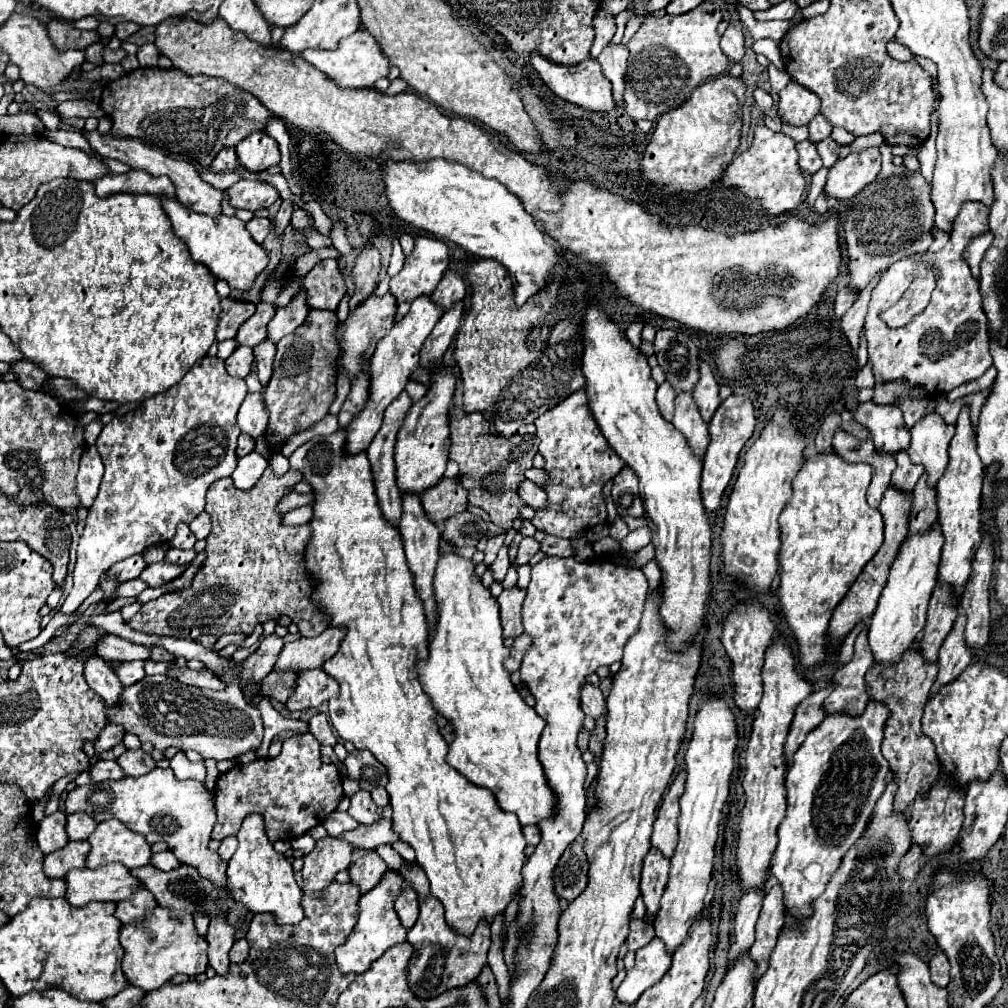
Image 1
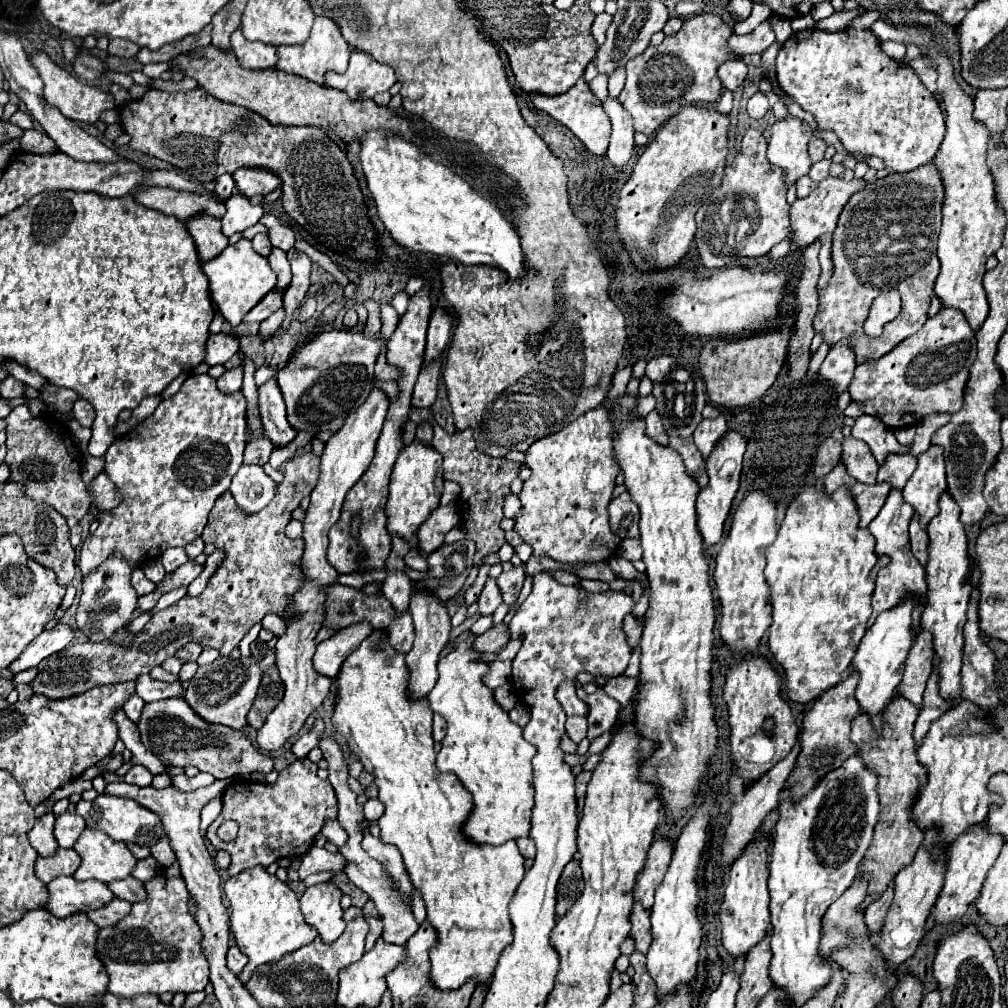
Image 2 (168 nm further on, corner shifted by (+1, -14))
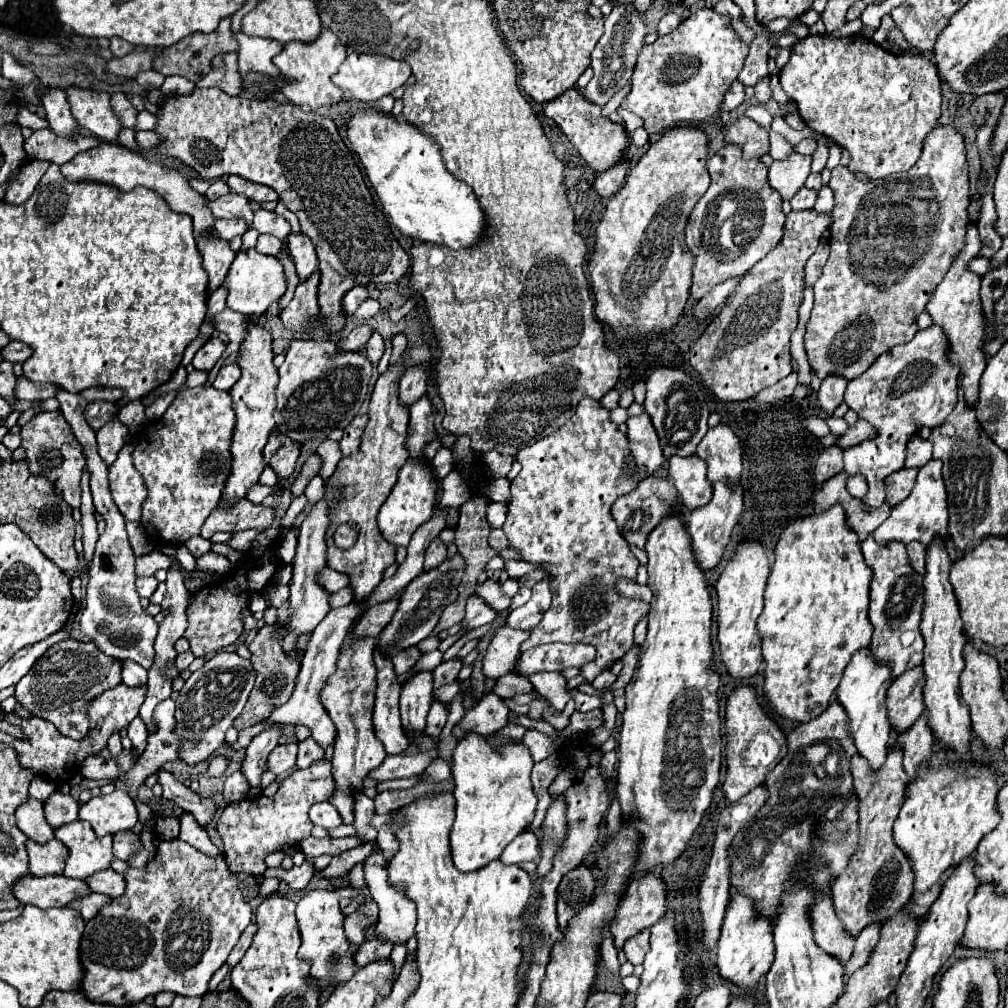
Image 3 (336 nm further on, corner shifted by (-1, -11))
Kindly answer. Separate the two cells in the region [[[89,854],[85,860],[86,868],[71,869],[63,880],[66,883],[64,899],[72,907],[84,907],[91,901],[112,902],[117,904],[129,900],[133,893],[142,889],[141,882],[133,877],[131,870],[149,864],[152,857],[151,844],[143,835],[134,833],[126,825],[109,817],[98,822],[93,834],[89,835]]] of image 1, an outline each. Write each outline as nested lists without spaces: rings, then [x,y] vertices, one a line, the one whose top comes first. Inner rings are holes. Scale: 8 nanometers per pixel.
[[[112,817],[98,822],[93,834],[89,835],[88,843],[90,850],[85,860],[88,869],[118,862],[131,871],[149,864],[152,857],[151,844],[146,838]]]
[[[118,862],[99,865],[94,869],[71,869],[63,880],[66,883],[64,899],[72,907],[84,907],[91,901],[117,904],[129,900],[133,893],[142,889],[141,882]]]

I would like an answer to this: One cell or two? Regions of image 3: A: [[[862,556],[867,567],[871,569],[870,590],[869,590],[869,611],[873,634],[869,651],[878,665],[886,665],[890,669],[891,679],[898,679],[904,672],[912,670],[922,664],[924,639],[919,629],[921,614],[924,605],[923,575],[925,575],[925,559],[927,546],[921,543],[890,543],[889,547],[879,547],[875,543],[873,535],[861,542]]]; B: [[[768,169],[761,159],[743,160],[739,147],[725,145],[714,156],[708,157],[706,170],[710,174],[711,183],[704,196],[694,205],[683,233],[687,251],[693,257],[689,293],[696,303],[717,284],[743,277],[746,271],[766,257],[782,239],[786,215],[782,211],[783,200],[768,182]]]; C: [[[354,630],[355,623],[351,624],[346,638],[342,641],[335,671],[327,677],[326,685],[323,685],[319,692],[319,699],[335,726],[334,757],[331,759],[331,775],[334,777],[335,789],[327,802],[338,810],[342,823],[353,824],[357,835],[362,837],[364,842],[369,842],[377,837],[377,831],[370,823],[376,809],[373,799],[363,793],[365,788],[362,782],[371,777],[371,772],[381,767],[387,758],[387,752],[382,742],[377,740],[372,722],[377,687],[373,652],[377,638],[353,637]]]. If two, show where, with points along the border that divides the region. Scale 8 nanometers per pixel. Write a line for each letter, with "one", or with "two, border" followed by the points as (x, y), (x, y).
A: two, border (906, 545), (907, 562), (922, 575)
B: one
C: two, border (362, 793), (359, 792), (354, 799), (353, 823)

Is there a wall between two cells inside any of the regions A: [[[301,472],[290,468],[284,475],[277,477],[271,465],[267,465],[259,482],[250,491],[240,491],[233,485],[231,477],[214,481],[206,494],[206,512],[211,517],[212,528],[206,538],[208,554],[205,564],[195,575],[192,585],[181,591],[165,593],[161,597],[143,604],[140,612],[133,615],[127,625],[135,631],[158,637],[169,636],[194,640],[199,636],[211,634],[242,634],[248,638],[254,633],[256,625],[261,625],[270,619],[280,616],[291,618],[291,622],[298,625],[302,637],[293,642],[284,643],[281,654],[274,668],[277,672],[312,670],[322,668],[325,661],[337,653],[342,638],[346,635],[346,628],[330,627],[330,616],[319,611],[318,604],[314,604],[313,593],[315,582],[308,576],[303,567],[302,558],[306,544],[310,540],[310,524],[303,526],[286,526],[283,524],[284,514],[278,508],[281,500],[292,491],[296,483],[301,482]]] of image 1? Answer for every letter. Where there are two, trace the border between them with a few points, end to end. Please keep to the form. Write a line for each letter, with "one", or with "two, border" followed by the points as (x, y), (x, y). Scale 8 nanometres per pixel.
A: two, border (329, 626), (315, 636), (302, 636)

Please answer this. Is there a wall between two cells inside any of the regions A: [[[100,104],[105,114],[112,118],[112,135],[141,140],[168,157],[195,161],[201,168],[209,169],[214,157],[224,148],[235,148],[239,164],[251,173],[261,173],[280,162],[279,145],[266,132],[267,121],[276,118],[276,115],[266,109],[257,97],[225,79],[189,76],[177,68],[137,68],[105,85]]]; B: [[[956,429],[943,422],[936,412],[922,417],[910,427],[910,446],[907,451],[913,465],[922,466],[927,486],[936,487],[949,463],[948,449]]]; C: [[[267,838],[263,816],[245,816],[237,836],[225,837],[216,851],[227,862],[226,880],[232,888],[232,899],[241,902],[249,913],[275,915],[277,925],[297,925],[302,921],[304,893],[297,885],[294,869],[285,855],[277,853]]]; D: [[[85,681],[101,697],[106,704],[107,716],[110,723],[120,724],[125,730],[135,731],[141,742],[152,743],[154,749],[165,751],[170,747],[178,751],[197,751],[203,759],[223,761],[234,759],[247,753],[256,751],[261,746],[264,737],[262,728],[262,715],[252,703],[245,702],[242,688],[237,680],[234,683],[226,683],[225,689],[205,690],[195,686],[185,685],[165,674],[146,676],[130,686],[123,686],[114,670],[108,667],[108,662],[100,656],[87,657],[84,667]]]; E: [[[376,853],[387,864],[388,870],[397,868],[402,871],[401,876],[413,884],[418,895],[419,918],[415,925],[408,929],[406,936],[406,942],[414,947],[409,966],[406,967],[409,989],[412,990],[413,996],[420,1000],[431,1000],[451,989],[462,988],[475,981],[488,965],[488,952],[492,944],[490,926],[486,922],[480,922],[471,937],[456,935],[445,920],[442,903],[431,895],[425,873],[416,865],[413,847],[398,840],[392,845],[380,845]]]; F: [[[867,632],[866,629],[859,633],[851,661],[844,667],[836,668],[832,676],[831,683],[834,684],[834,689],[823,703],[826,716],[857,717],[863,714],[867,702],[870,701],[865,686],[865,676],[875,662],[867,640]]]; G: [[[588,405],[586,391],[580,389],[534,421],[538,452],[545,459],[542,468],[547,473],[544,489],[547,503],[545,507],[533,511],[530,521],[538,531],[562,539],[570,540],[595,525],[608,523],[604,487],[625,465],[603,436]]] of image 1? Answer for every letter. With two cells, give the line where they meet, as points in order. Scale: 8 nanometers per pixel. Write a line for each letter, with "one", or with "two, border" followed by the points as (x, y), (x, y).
A: two, border (265, 132), (250, 132), (233, 147)
B: one
C: two, border (236, 836), (236, 848), (227, 862)
D: two, border (124, 686), (121, 690), (121, 701), (117, 705), (106, 706)
E: two, border (391, 845), (407, 863), (415, 864)
F: one
G: one

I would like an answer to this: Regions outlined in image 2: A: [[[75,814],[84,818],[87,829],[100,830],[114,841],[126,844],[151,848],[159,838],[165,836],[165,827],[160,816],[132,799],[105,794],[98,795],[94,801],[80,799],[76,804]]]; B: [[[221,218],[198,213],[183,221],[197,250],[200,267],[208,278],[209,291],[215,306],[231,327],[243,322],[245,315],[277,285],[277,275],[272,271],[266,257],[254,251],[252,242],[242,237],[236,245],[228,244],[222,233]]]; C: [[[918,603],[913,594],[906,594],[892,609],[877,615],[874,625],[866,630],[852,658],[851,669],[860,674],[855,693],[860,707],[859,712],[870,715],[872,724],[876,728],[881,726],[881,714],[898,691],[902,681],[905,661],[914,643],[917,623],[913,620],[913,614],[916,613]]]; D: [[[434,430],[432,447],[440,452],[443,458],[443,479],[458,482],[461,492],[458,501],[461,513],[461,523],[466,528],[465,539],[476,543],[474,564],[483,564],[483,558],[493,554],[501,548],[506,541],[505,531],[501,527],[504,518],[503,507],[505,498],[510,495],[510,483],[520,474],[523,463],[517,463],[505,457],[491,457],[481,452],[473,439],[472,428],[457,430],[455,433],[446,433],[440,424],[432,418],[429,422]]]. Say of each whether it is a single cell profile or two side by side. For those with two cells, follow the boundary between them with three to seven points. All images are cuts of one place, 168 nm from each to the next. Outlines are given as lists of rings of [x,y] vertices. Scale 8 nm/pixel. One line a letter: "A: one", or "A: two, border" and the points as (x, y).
A: one
B: two, border (228, 245), (213, 257), (201, 260)
C: one
D: one

